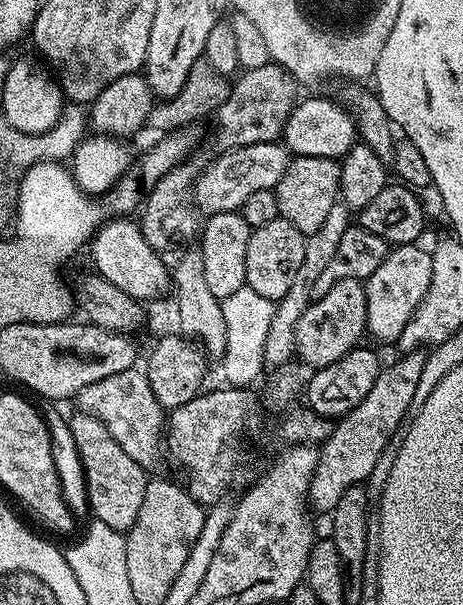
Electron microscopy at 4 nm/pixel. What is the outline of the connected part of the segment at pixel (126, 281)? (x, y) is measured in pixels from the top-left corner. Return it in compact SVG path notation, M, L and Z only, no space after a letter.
M114 217L102 224L94 232L93 239L88 244L88 251L92 253L95 272L111 281L118 289L128 293L138 302L156 297L165 290L169 290L172 275L169 266L162 261L163 256L148 241L144 241L142 228L130 217Z

